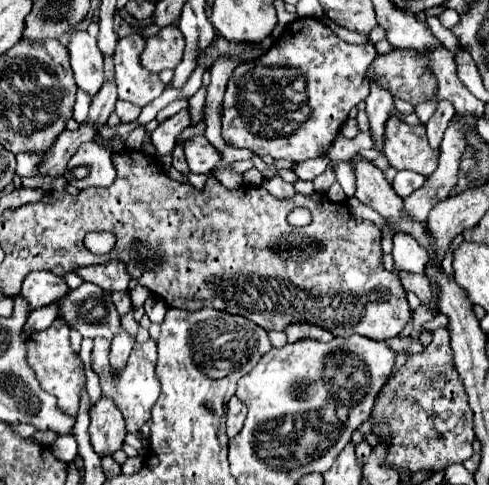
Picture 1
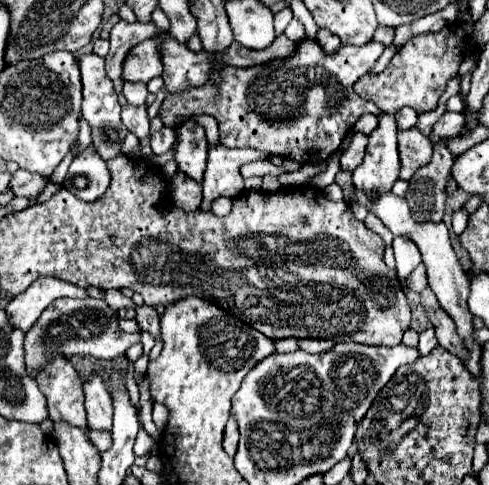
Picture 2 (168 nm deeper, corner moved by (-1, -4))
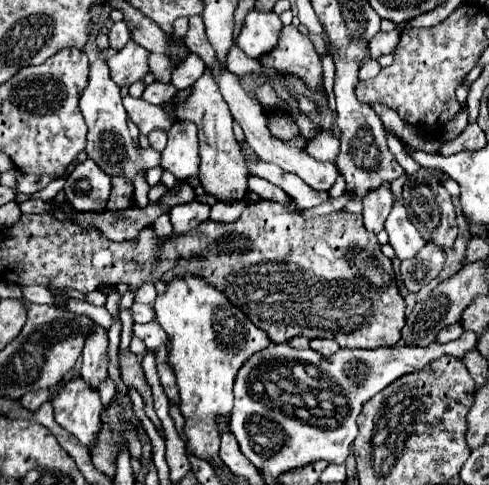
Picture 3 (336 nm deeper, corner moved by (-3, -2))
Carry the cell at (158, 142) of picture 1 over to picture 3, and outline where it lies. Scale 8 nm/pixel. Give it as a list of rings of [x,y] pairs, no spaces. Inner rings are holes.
[[[154,130],[154,132],[148,136],[148,140],[150,140],[150,146],[152,146],[154,150],[158,150],[158,152],[162,152],[162,150],[166,148],[166,132],[164,132],[164,130]]]

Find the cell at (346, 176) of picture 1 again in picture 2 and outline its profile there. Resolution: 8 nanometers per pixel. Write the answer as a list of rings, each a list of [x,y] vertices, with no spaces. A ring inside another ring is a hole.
[[[392,114],[378,116],[378,128],[368,134],[370,142],[362,164],[352,172],[356,188],[388,192],[400,174],[400,158],[396,146],[396,120]]]

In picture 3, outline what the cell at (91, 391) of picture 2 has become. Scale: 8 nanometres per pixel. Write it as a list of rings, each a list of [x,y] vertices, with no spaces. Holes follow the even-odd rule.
[[[98,324],[86,338],[80,374],[92,388],[98,388],[100,382],[108,376],[108,336],[106,330]]]

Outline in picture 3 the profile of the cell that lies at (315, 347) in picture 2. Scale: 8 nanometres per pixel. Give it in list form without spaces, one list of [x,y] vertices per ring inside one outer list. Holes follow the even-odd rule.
[[[310,340],[310,348],[320,352],[322,356],[330,356],[338,350],[338,344],[334,340]]]

